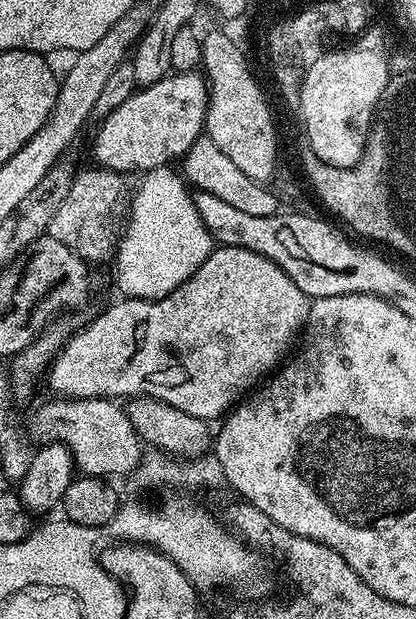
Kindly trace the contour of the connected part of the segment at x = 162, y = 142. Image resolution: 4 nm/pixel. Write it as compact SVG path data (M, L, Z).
M173 72L158 83L137 88L121 105L96 128L96 142L92 145L92 153L96 156L95 164L101 169L112 169L121 175L139 174L141 171L157 169L160 165L171 166L179 162L184 152L205 132L209 85L199 72Z

